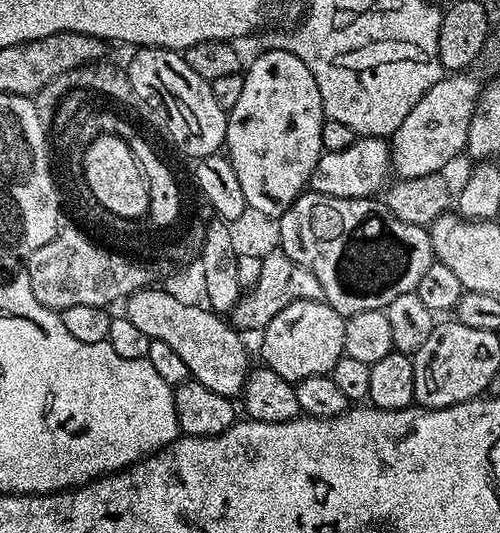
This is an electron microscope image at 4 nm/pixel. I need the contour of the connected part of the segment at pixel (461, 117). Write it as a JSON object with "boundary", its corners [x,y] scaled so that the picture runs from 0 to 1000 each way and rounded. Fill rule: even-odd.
{"boundary":[[[896,139],[890,141],[874,158],[860,161],[852,176],[812,214],[812,229],[796,236],[792,250],[780,257],[780,276],[784,280],[784,319],[798,336],[844,334],[844,326],[886,325],[888,313],[910,296],[912,291],[926,287],[936,274],[936,246],[940,244],[940,221],[948,221],[952,193],[960,182],[964,163],[962,152],[952,152],[944,139]]]}

